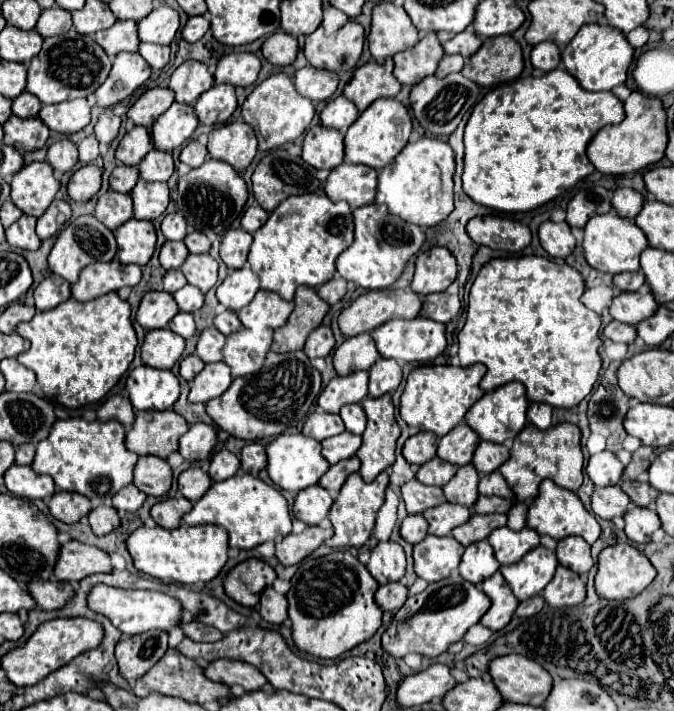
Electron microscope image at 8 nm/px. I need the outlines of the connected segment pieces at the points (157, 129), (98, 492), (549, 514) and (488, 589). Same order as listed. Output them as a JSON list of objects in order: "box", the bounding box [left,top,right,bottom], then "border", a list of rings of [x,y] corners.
[{"box":[152,103,198,151],"border":[[[172,103],[170,109],[162,113],[158,121],[152,125],[154,147],[158,151],[174,151],[192,137],[196,127],[198,127],[198,117],[192,105]]]},{"box":[32,417,138,499],"border":[[[80,417],[56,421],[50,429],[50,435],[38,443],[36,459],[32,463],[32,469],[36,473],[50,475],[56,485],[64,491],[82,493],[88,499],[94,497],[114,497],[122,487],[132,483],[132,469],[138,461],[138,455],[128,451],[124,445],[124,427],[118,421],[84,421]]]},{"box":[526,479,600,545],"border":[[[550,479],[542,481],[542,485],[538,489],[538,497],[530,503],[526,525],[530,529],[538,531],[540,535],[550,535],[556,541],[570,537],[570,535],[580,535],[584,541],[588,541],[592,545],[600,535],[600,525],[598,525],[596,517],[584,509],[578,495],[574,491],[566,491],[558,485],[554,485]]]},{"box":[480,571,520,631],"border":[[[496,571],[492,577],[488,577],[482,583],[482,589],[490,597],[492,607],[486,611],[486,617],[482,617],[480,623],[484,627],[488,627],[490,631],[500,631],[510,623],[520,601],[514,597],[512,589],[508,587],[508,583],[500,575],[500,571]]]}]

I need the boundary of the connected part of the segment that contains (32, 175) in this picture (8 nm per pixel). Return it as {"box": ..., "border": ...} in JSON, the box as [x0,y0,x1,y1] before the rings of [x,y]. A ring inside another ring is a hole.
{"box":[10,161,60,217],"border":[[[44,161],[22,167],[12,179],[10,195],[22,213],[40,217],[52,203],[58,189],[60,181],[52,175],[52,167]]]}

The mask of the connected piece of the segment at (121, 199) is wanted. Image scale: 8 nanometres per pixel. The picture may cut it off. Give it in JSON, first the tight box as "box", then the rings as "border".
{"box":[94,189,132,229],"border":[[[108,189],[96,203],[94,213],[108,229],[116,229],[132,217],[132,199],[124,193]]]}

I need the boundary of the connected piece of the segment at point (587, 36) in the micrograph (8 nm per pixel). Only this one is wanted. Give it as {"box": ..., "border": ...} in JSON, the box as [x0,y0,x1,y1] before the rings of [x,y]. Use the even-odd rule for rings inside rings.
{"box":[562,23,634,91],"border":[[[598,23],[582,25],[576,37],[562,51],[562,61],[568,73],[576,77],[580,87],[586,91],[608,91],[616,85],[622,85],[626,81],[632,57],[634,57],[634,49],[626,41],[624,33],[614,27],[598,25]]]}

